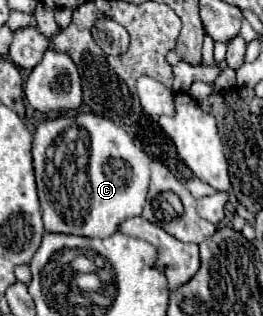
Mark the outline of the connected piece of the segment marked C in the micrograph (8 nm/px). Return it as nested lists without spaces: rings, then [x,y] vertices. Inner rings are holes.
[[[94,114],[46,120],[36,128],[32,154],[46,232],[106,238],[122,220],[142,214],[150,158],[112,120]]]

